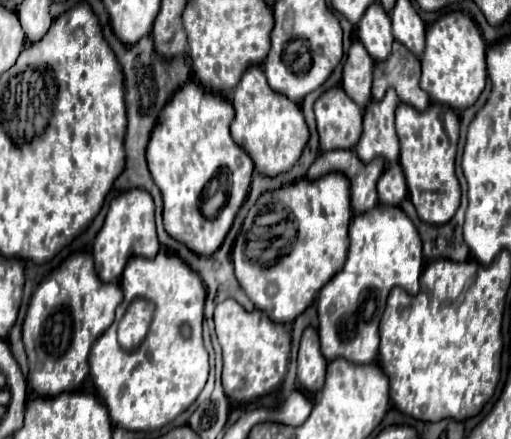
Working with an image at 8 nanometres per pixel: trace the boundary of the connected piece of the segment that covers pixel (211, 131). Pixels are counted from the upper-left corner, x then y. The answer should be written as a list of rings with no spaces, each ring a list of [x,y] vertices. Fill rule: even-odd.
[[[186,81],[172,95],[170,103],[166,103],[162,115],[158,115],[158,123],[146,147],[152,179],[164,199],[164,229],[168,235],[174,235],[174,239],[182,239],[190,251],[198,251],[198,255],[212,255],[222,245],[250,189],[254,163],[248,153],[234,143],[230,135],[232,119],[234,107],[230,101],[212,91],[206,93],[196,81]],[[222,167],[230,171],[230,195],[226,195],[226,203],[218,207],[218,215],[210,219],[210,215],[202,215],[202,191],[206,191],[206,183],[210,183]]]

